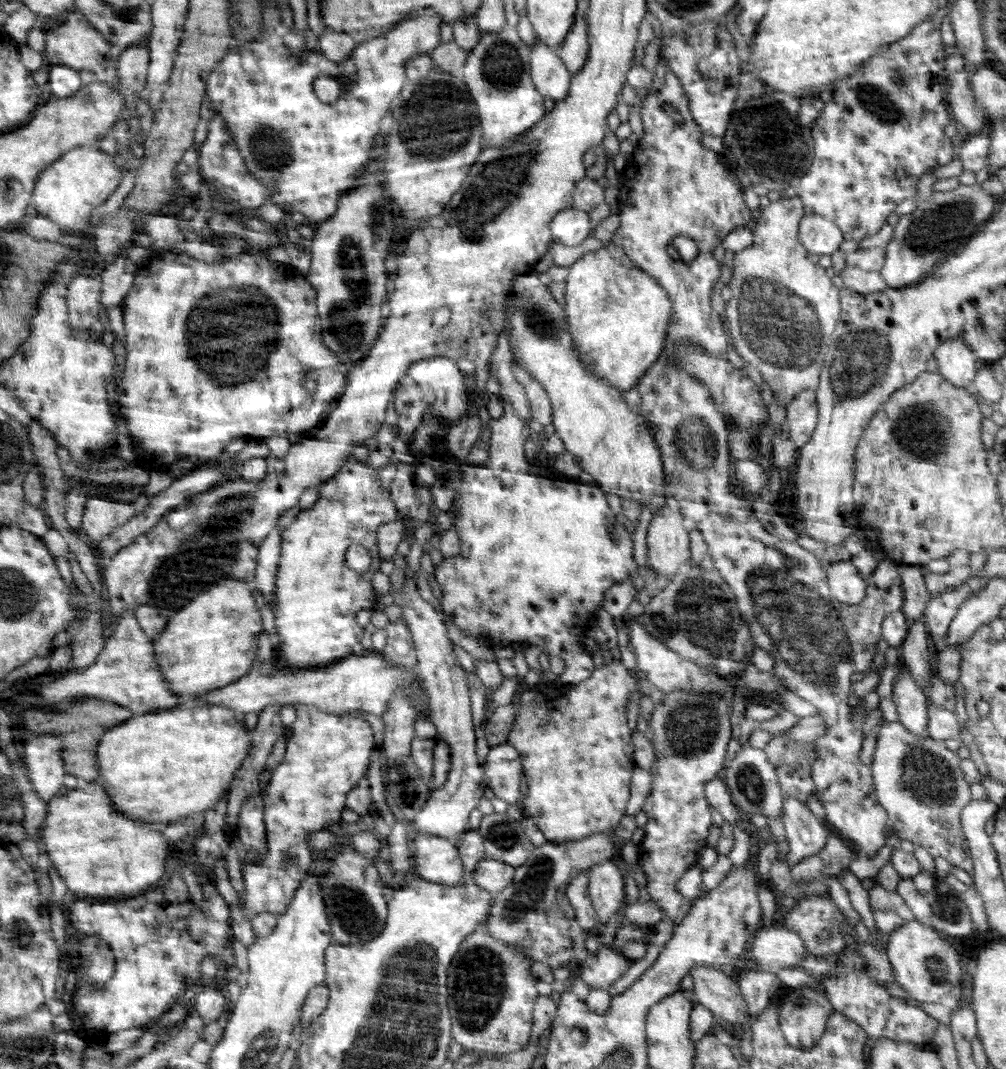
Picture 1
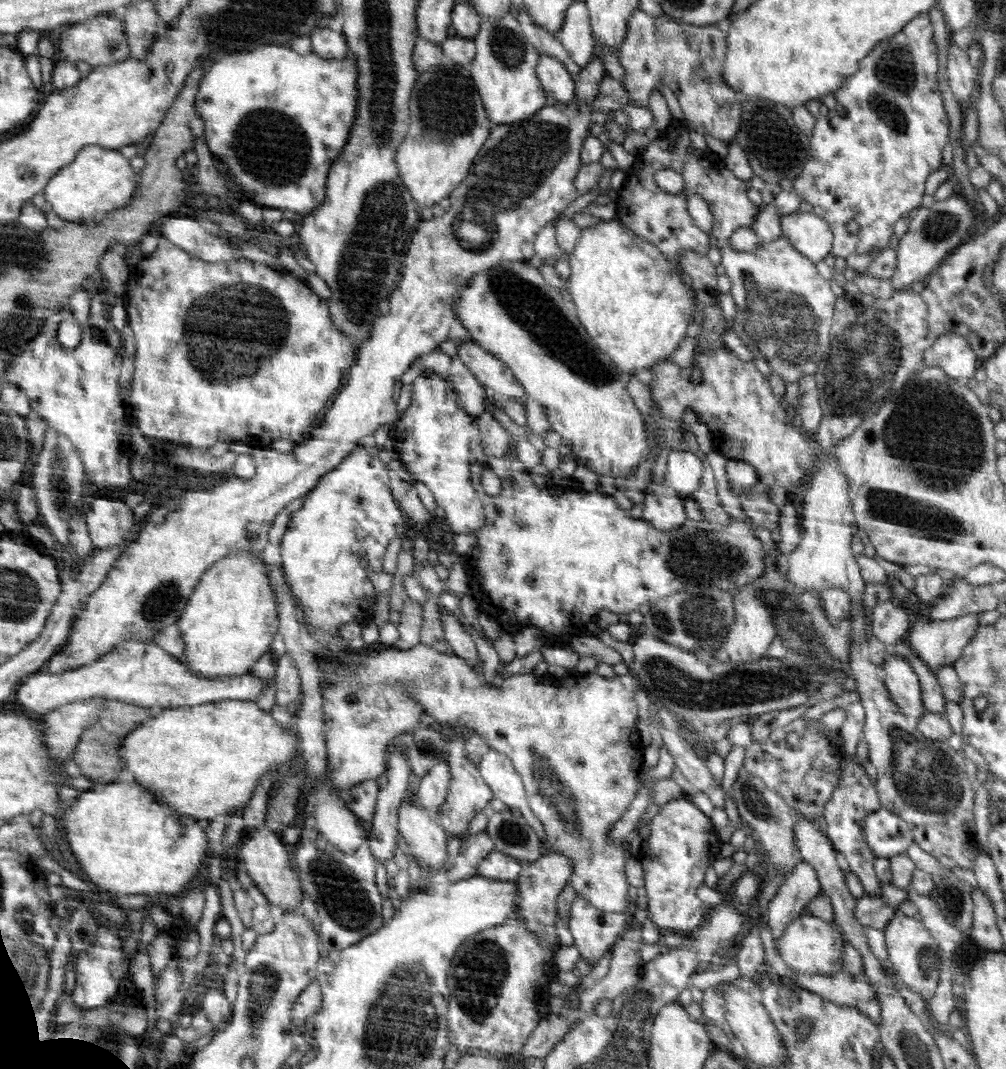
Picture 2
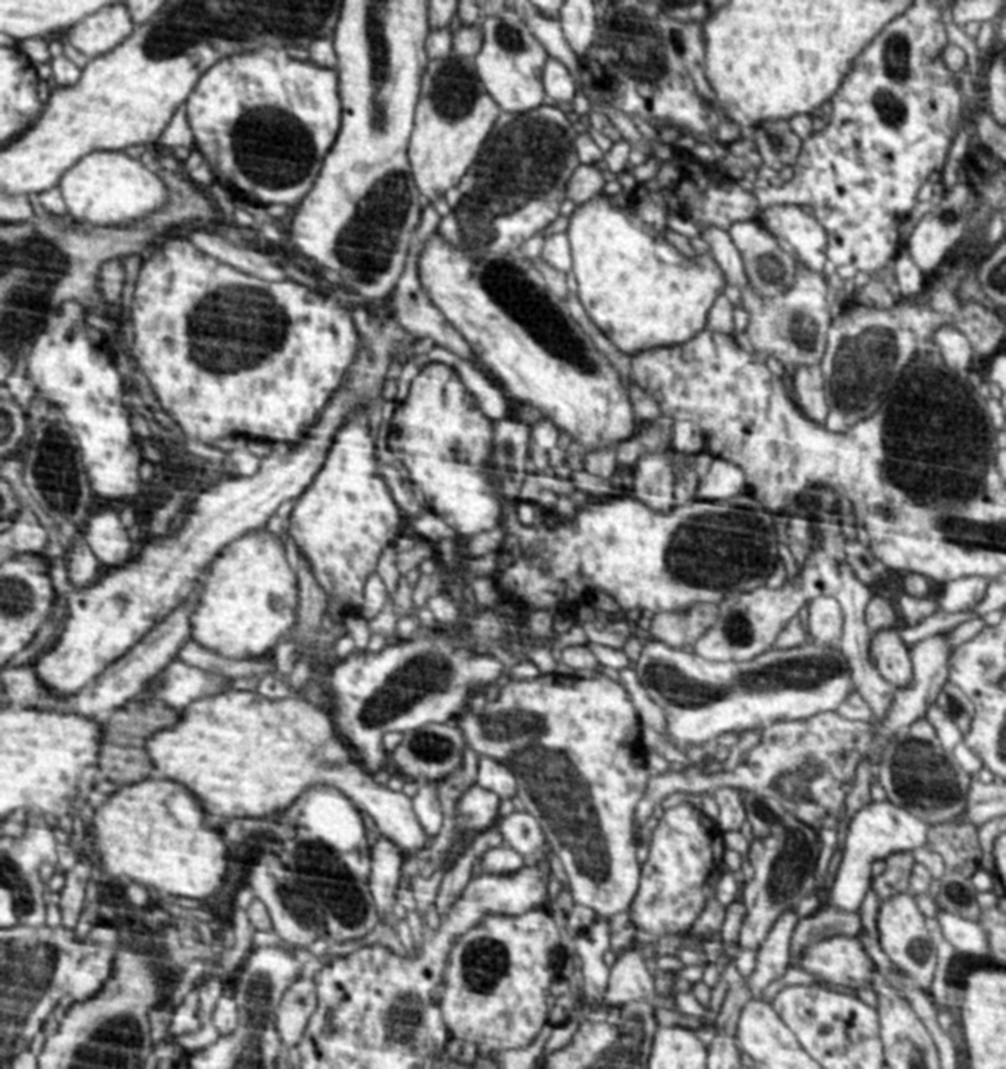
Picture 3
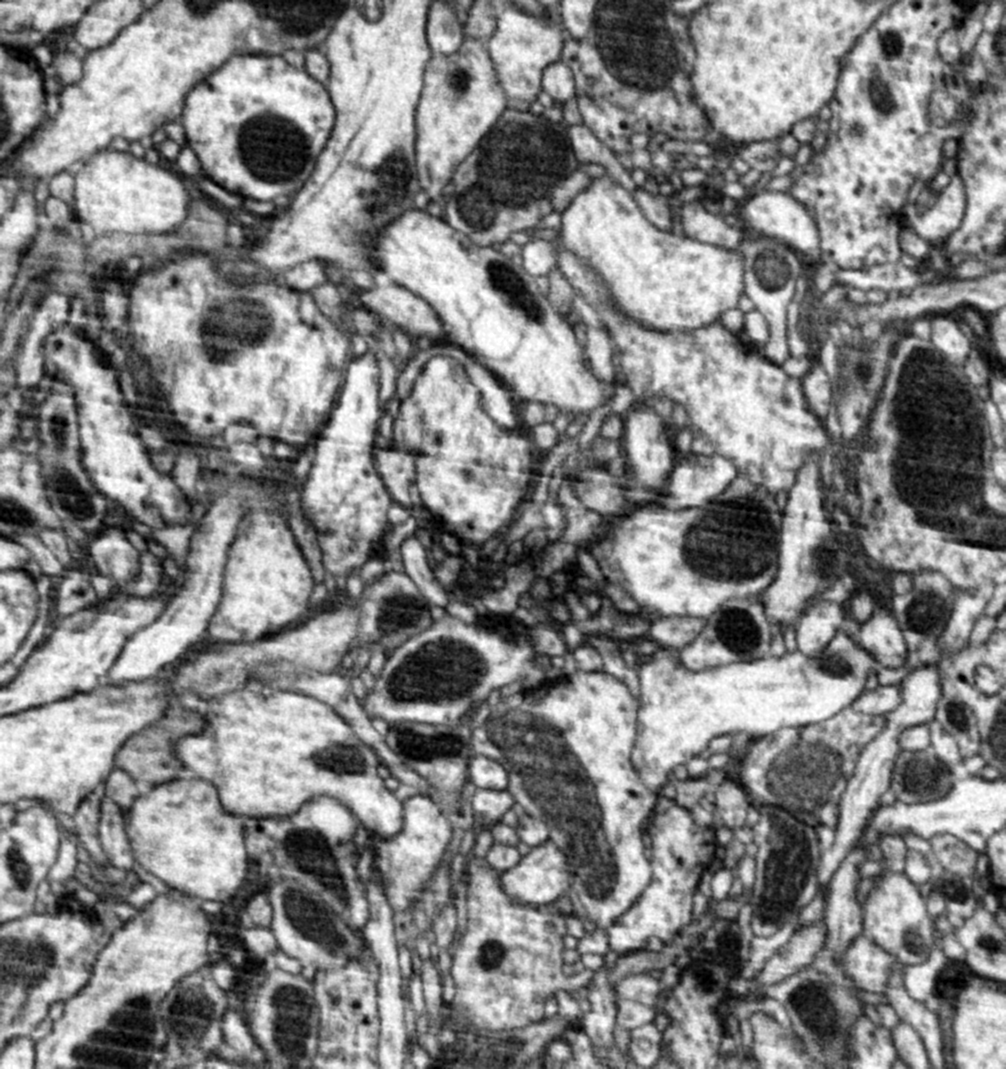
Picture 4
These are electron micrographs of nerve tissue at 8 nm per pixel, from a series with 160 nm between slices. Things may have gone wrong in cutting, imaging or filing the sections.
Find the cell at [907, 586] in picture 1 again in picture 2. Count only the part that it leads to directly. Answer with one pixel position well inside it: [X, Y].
[938, 644]

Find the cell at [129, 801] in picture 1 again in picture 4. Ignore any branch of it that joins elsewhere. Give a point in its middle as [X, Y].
[268, 756]

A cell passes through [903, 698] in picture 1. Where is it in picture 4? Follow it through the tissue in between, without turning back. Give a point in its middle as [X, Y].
[881, 636]

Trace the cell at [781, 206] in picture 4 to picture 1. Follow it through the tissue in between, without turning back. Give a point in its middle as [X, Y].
[819, 236]

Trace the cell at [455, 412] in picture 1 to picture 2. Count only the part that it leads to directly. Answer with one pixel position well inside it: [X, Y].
[472, 396]

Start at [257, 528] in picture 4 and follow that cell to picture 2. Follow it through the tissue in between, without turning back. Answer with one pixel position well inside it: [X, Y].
[229, 622]

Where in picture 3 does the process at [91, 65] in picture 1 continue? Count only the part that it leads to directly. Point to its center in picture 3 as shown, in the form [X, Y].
[103, 32]

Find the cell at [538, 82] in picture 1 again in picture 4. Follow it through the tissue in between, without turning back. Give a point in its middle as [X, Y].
[559, 83]

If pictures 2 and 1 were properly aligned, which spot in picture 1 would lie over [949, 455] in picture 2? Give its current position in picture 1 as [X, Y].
[949, 455]

